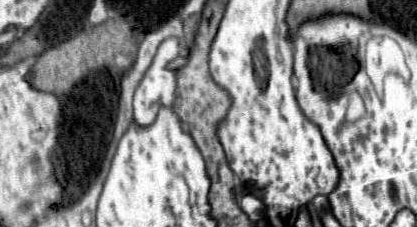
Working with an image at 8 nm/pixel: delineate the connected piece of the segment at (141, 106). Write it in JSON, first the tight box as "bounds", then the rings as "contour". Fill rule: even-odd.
{"bounds":[134,37,188,127],"contour":[[[170,37],[160,45],[152,67],[146,71],[134,93],[134,121],[138,127],[152,125],[158,109],[162,105],[170,107],[174,103],[176,71],[166,69],[166,65],[178,55],[188,55],[188,49],[180,47],[178,39]]]}

